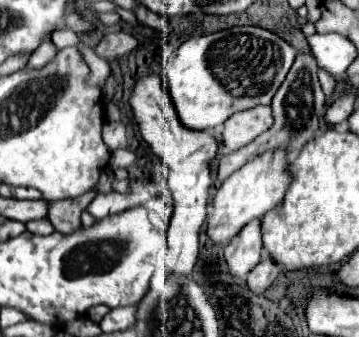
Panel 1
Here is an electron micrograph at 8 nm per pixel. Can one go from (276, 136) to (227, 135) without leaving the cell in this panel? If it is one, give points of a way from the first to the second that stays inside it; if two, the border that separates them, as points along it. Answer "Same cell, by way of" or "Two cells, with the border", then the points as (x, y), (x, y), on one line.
Two cells, with the border (224, 152), (230, 153), (240, 150), (240, 148), (245, 148), (258, 136), (267, 132), (274, 125), (271, 105)

